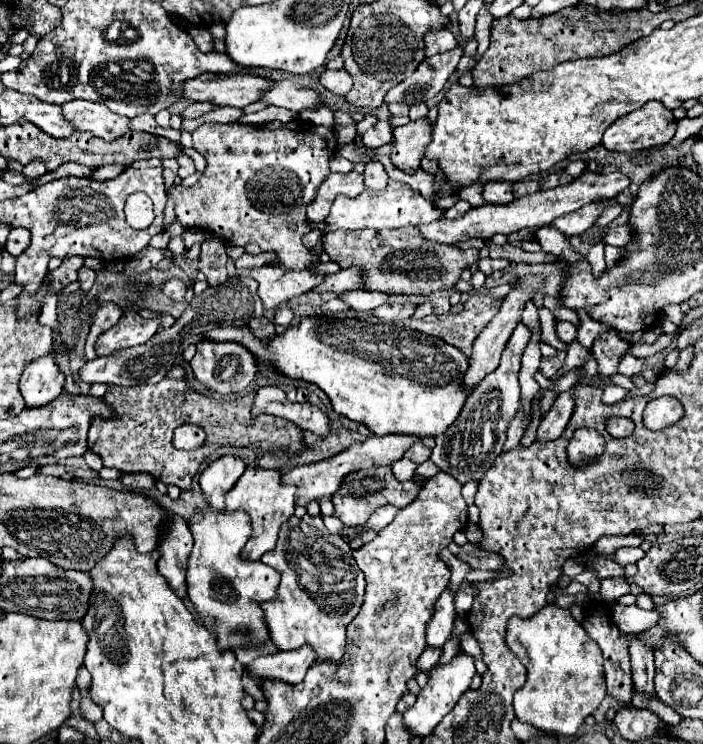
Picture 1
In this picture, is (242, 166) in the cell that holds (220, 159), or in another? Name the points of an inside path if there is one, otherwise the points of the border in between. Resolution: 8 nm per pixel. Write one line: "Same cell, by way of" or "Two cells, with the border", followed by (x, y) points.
Same cell, by way of (231, 160)

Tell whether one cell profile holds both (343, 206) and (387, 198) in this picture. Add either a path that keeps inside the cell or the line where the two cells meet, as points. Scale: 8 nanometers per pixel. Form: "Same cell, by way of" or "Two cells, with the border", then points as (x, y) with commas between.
Same cell, by way of (366, 209)

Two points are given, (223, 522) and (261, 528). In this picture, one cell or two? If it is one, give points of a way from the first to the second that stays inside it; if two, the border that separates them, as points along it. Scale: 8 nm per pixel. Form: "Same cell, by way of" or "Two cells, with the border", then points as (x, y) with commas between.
Two cells, with the border (224, 510), (225, 512), (242, 510), (248, 514), (251, 523), (251, 533), (248, 542), (242, 549), (241, 556), (245, 560), (261, 560)

